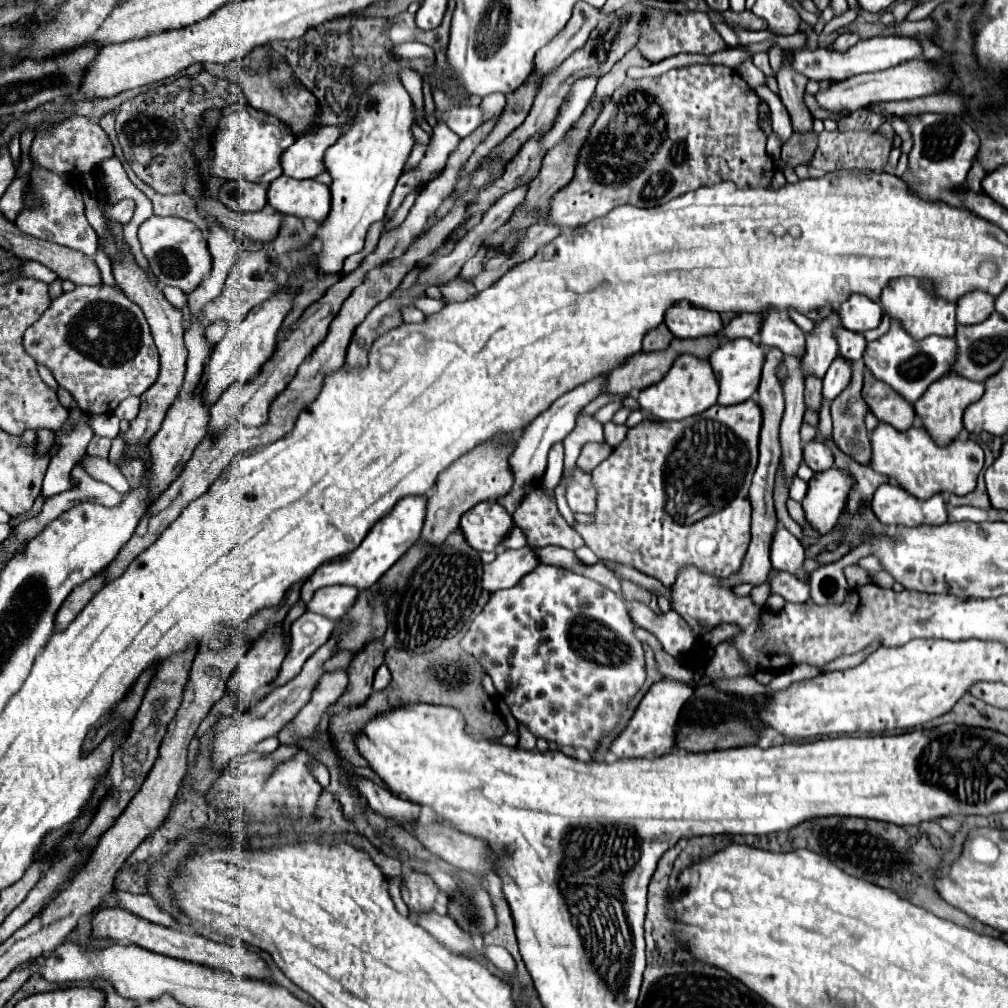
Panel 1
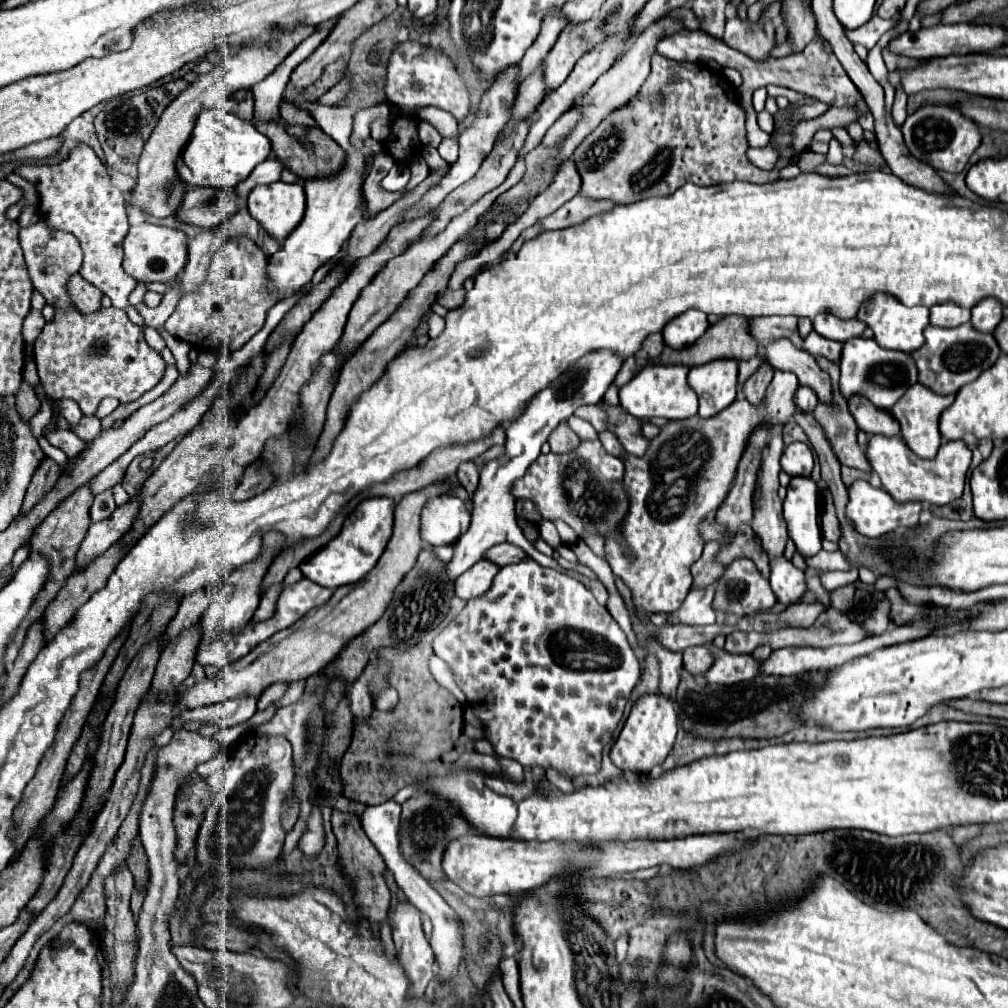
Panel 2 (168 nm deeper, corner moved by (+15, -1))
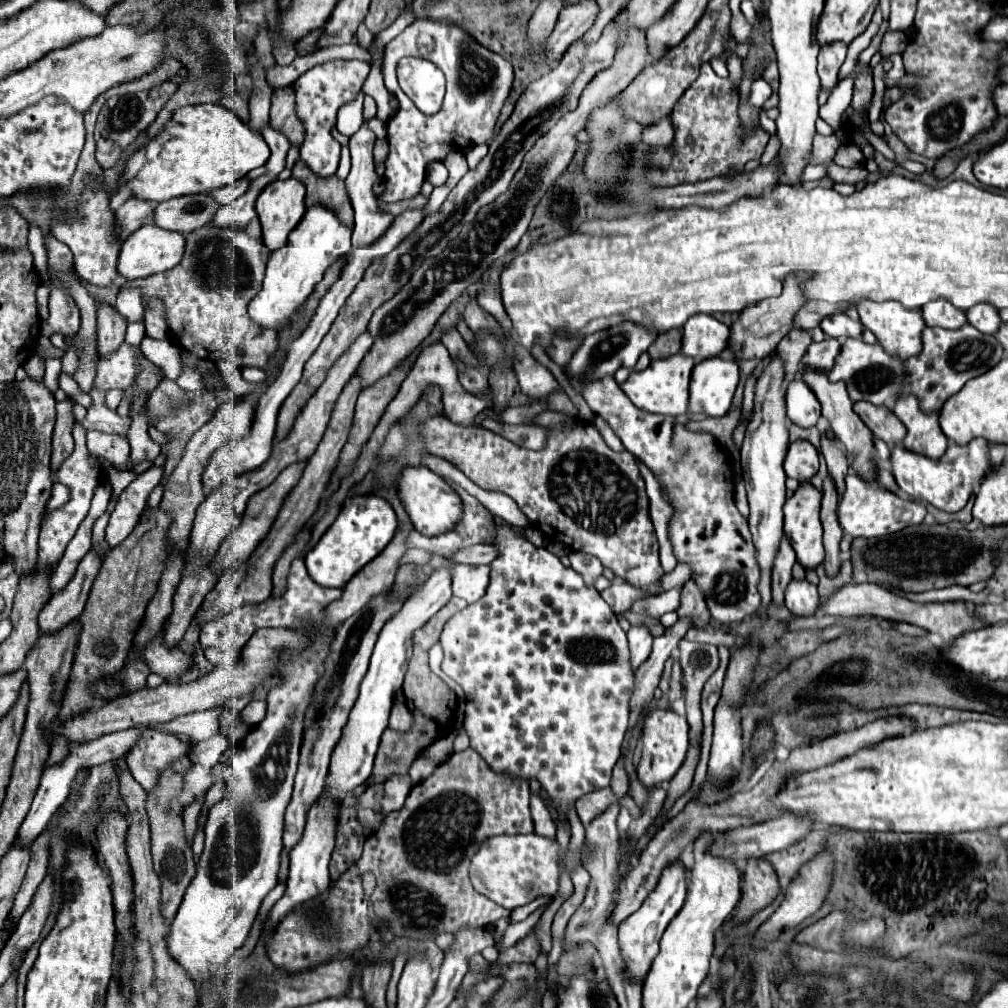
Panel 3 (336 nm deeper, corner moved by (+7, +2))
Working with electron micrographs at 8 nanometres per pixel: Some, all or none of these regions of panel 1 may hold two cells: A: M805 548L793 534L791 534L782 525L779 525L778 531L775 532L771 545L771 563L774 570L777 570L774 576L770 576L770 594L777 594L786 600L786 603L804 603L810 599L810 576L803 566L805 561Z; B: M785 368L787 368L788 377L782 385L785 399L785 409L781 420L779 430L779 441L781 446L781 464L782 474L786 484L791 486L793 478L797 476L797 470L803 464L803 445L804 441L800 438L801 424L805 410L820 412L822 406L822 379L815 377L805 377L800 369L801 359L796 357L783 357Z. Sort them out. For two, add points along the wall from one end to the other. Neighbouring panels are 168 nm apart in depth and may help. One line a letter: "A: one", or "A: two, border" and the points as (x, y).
A: two, border (778, 571), (787, 571), (801, 582), (808, 584)
B: two, border (805, 377), (803, 402), (807, 408)

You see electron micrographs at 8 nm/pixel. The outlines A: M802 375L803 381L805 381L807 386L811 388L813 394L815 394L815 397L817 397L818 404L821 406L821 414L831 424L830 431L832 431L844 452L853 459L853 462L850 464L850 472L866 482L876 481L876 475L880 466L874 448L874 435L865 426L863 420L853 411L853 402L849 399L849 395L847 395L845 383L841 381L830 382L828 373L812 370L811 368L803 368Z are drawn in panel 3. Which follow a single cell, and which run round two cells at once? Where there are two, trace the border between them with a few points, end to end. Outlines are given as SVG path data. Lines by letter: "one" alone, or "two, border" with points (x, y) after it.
A: one

